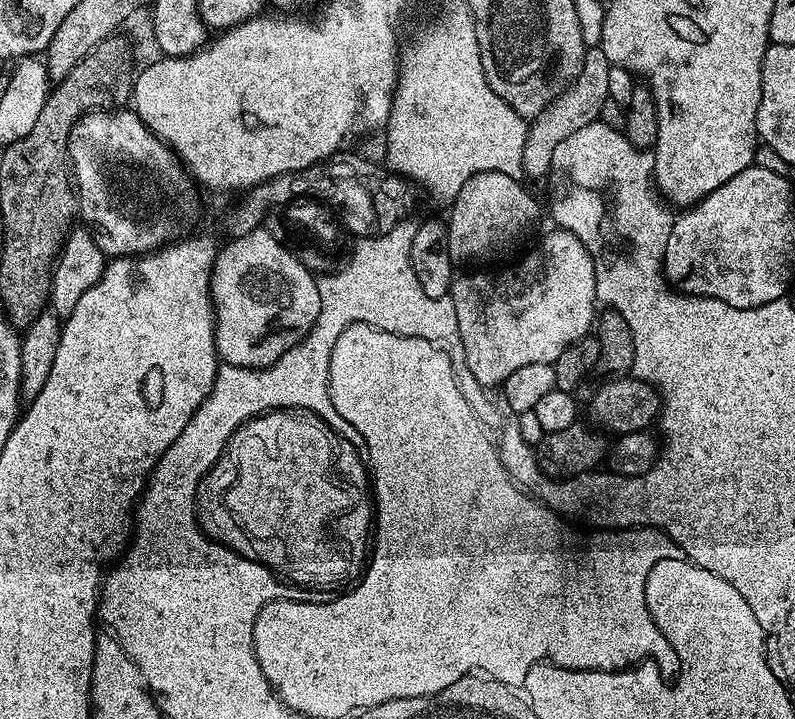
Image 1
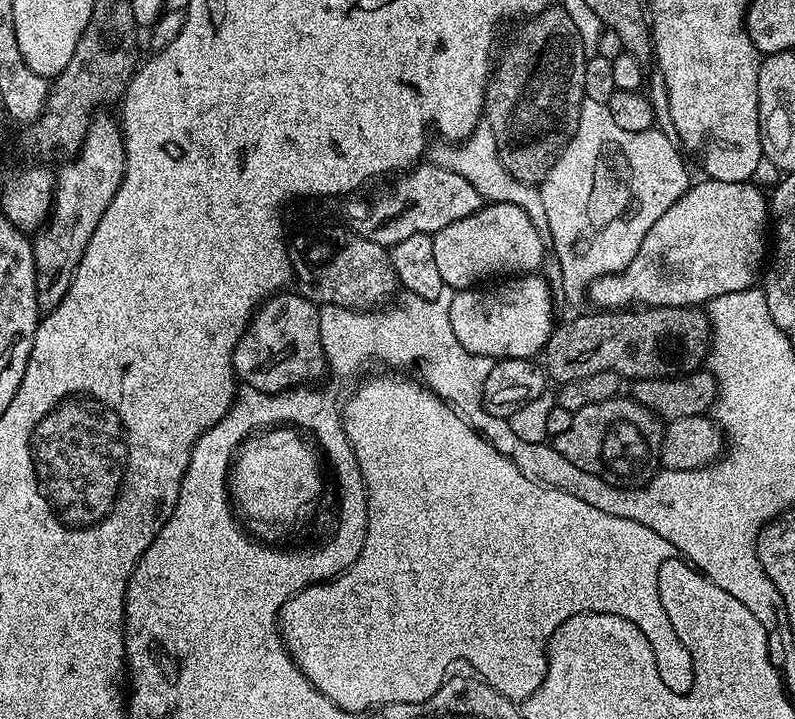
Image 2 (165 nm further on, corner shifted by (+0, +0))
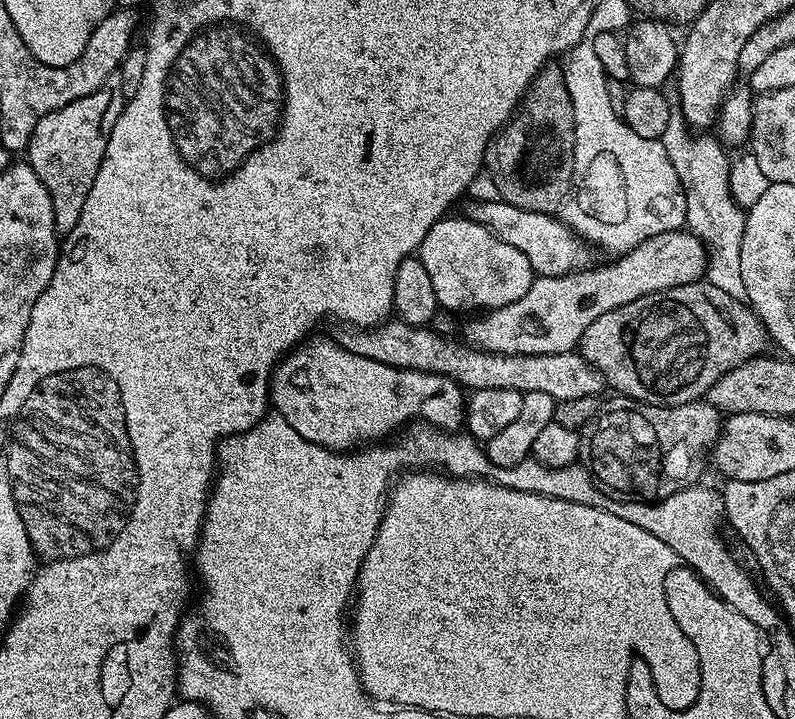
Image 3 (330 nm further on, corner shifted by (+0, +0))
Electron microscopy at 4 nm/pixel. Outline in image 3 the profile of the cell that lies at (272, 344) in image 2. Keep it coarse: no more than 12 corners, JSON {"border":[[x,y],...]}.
{"border":[[335,339],[276,365],[271,407],[347,453],[417,418],[461,427],[455,380]]}

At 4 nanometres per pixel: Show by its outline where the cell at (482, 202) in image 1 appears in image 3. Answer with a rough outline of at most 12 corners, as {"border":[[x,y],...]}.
{"border":[[445,218],[418,259],[448,312],[510,306],[526,254],[467,218]]}

